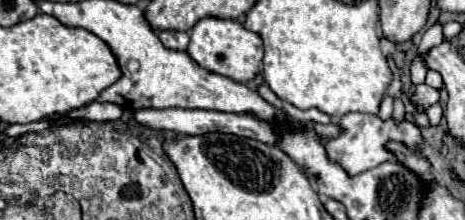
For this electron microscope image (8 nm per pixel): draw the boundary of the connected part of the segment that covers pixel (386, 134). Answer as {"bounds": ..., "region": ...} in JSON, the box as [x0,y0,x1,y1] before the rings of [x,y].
{"bounds":[325,113,423,177],"region":[[[347,113],[345,117],[341,117],[339,125],[345,131],[339,137],[335,137],[333,141],[325,143],[325,153],[333,163],[343,167],[351,177],[363,173],[363,171],[369,171],[369,169],[373,169],[385,161],[391,161],[393,155],[385,149],[387,141],[401,141],[413,149],[419,149],[417,145],[423,141],[417,125],[407,123],[407,121],[403,121],[401,125],[395,125],[393,119],[381,121],[377,115],[367,115],[367,113]]]}

